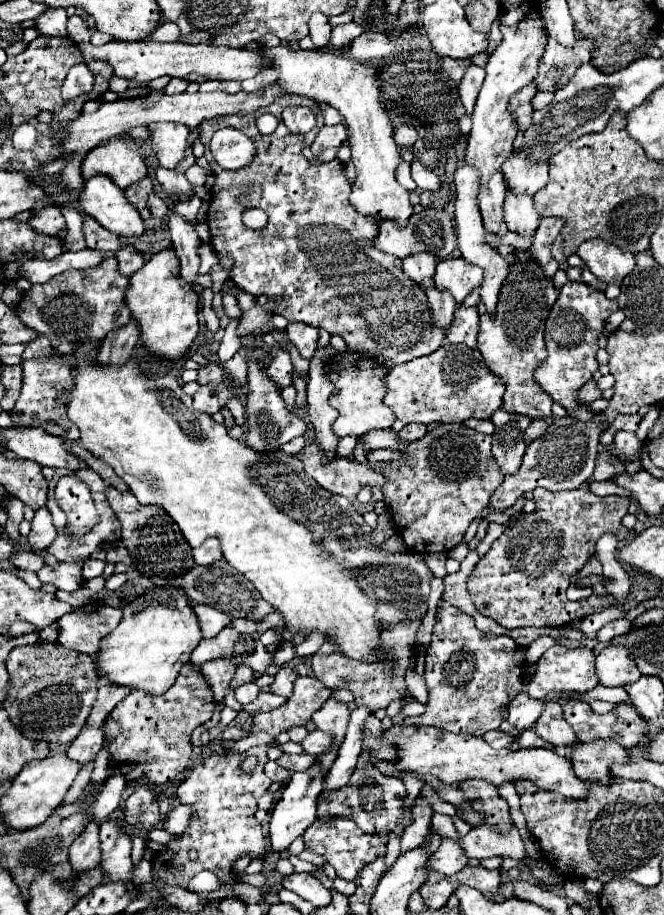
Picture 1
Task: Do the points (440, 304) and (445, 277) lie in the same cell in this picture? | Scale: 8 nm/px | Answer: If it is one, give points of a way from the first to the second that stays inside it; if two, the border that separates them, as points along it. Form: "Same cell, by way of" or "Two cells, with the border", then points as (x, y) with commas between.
Two cells, with the border (434, 286), (438, 287), (439, 289), (448, 289), (458, 304)

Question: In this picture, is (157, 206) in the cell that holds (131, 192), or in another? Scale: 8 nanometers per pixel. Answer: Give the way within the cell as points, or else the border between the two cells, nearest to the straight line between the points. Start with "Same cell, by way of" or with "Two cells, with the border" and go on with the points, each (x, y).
Two cells, with the border (152, 216), (151, 212), (149, 211), (149, 208), (147, 207), (147, 199), (148, 194), (152, 190), (156, 189)

